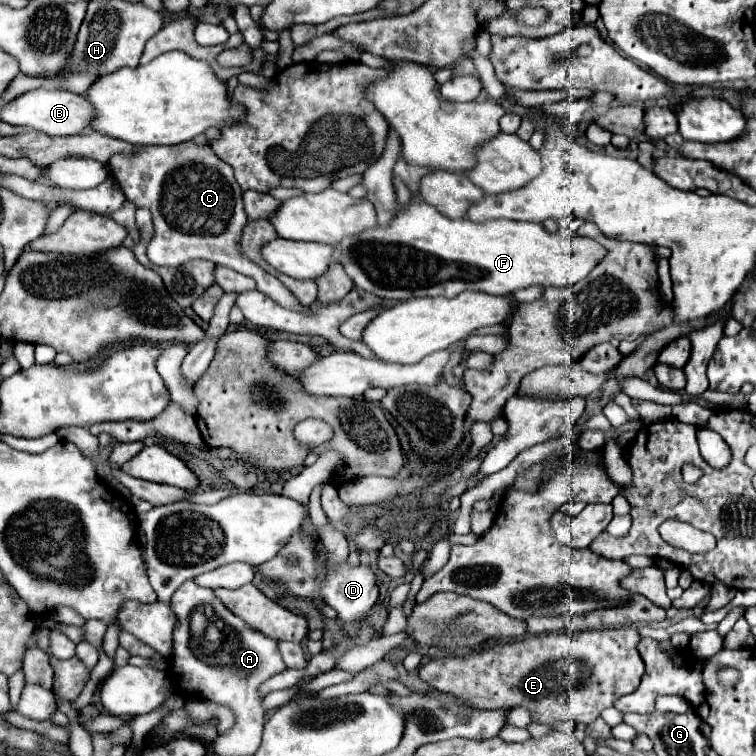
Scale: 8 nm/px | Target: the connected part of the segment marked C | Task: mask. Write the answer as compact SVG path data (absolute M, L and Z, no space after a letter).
M194 142L176 146L146 146L132 158L116 154L108 164L126 198L136 208L148 208L152 212L156 230L148 244L148 258L152 264L180 266L188 260L204 258L252 276L256 290L280 306L296 312L308 310L278 278L260 270L260 266L248 262L248 258L240 254L240 232L244 230L244 222L248 222L242 204L242 190L234 182L232 166L220 162L210 146L198 146Z

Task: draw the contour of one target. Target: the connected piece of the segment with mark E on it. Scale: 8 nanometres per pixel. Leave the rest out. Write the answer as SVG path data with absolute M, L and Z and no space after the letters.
M632 628L614 630L586 630L576 634L540 634L522 642L502 644L488 648L468 658L438 658L420 668L420 678L440 692L450 692L456 698L472 704L478 710L512 710L516 706L526 708L532 714L532 722L554 724L562 718L590 724L600 718L600 712L614 706L616 698L630 694L640 684L644 674L644 662L636 650L640 634Z

